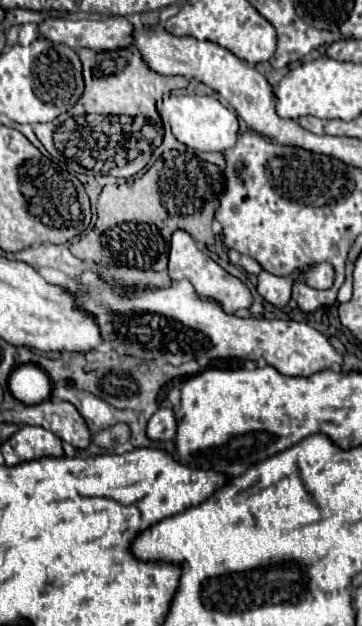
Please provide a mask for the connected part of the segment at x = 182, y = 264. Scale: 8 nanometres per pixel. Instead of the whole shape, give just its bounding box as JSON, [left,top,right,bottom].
[169,231,253,313]

